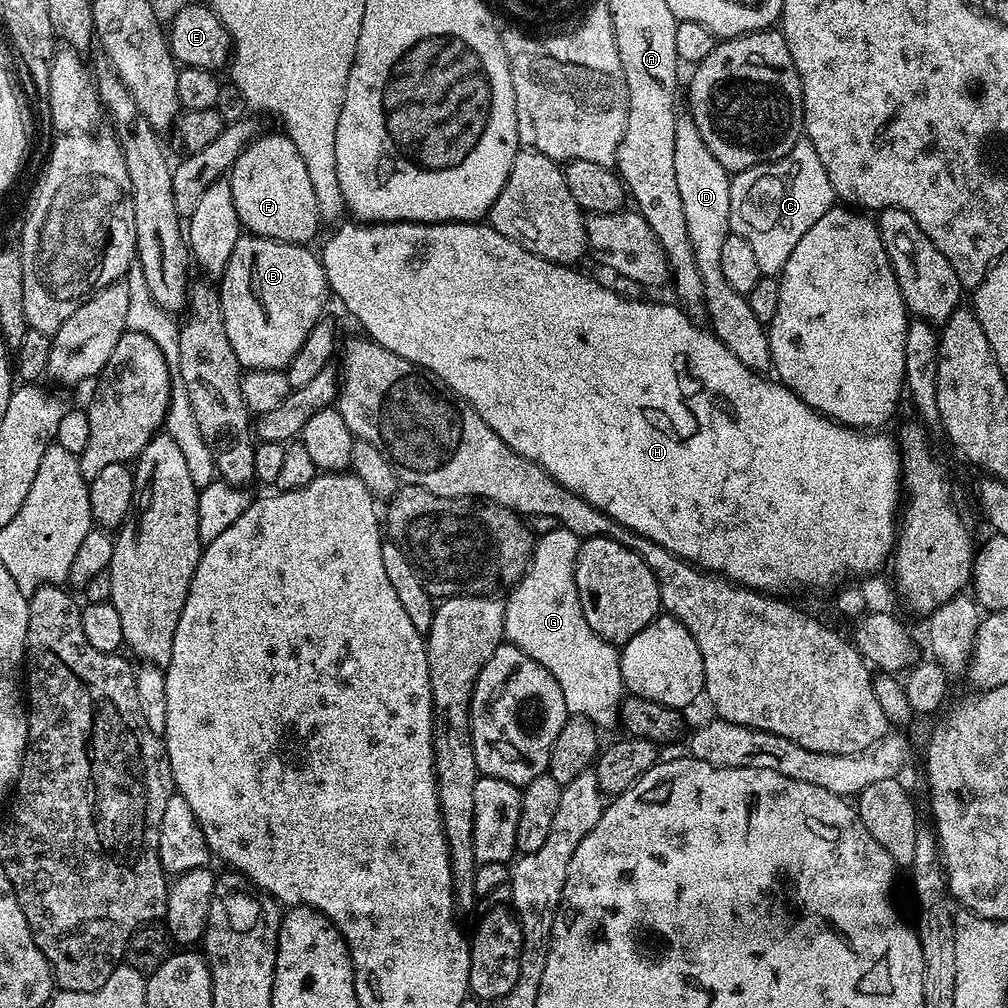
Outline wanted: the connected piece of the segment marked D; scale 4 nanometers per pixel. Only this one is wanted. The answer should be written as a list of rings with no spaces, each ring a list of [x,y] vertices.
[[[686,110],[677,115],[672,133],[674,178],[678,178],[678,194],[682,198],[682,211],[686,213],[686,230],[690,234],[694,262],[698,266],[698,274],[702,274],[702,308],[708,311],[707,323],[726,350],[742,362],[742,366],[761,374],[767,373],[772,366],[768,329],[754,318],[747,295],[734,290],[722,274],[722,242],[726,242],[730,235],[730,173],[721,166],[718,158],[714,158],[714,154],[710,154],[706,142],[702,142],[702,134],[698,134],[698,126],[694,126],[694,118]]]

